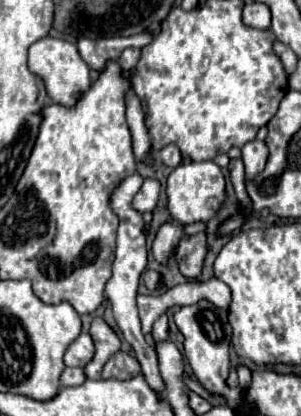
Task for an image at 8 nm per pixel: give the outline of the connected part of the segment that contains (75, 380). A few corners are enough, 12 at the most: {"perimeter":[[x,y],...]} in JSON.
{"perimeter":[[65,368],[61,386],[79,386],[85,382],[83,368]]}

